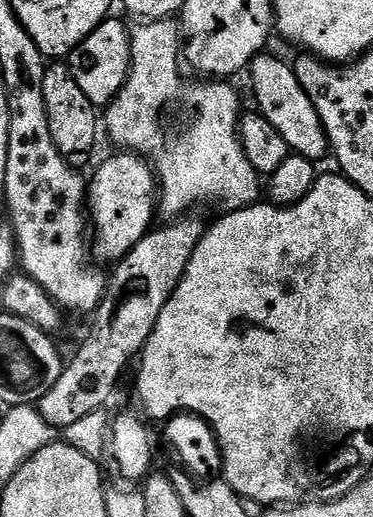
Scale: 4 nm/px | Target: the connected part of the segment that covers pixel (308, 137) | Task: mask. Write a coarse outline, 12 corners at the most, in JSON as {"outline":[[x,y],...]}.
{"outline":[[270,54],[248,68],[257,110],[293,154],[330,142],[293,66]]}

